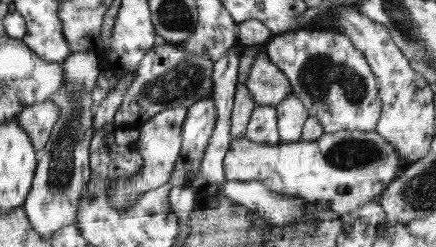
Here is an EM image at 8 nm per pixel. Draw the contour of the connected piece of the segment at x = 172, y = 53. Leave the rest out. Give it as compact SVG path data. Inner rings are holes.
M162 39L144 54L136 71L137 75L115 113L114 124L118 128L138 128L160 111L176 106L189 108L205 95L213 93L213 62L208 55L185 52L184 48L167 44Z

